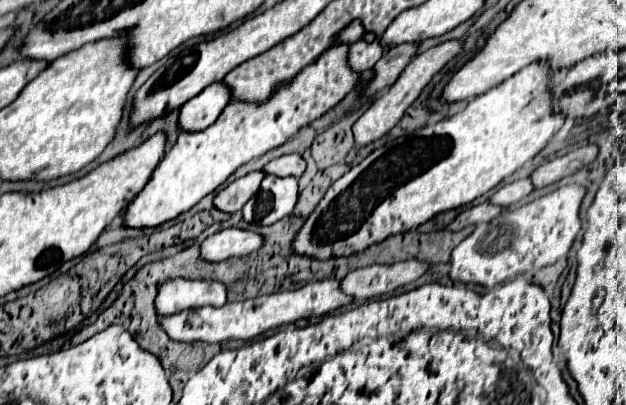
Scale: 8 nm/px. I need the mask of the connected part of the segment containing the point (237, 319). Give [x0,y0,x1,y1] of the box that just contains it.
[157,278,351,344]

